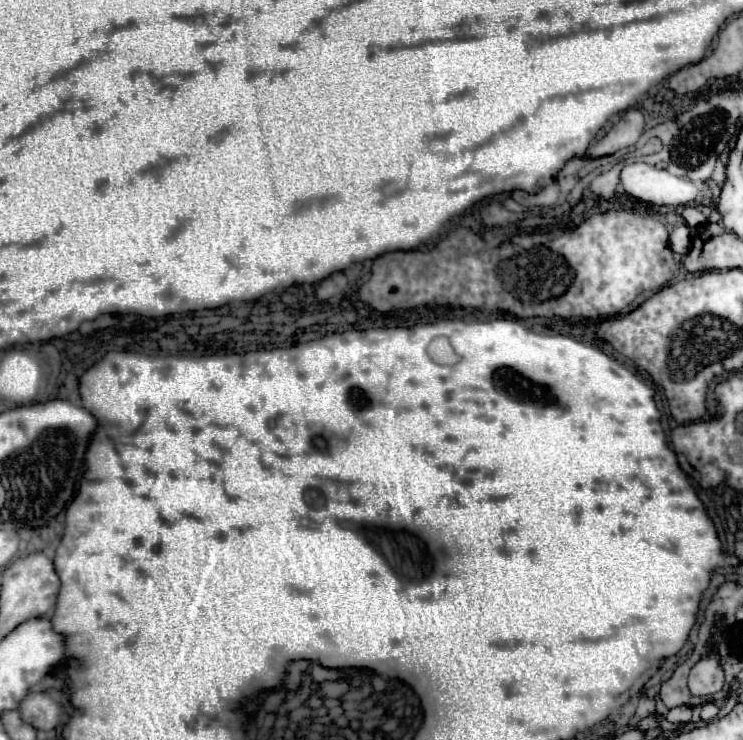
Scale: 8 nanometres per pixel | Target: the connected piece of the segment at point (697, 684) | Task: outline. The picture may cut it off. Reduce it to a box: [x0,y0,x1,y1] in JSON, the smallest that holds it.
[689,654,723,696]

